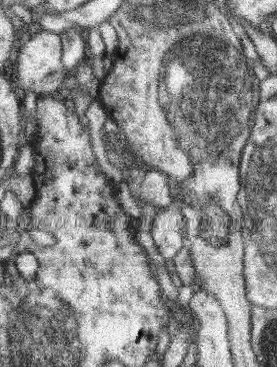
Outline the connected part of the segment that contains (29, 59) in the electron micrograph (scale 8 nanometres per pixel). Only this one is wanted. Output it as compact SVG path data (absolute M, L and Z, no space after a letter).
M39 31L23 44L19 50L17 60L17 86L22 87L24 92L31 91L37 97L55 95L62 89L64 79L70 70L63 62L62 36L50 31Z

